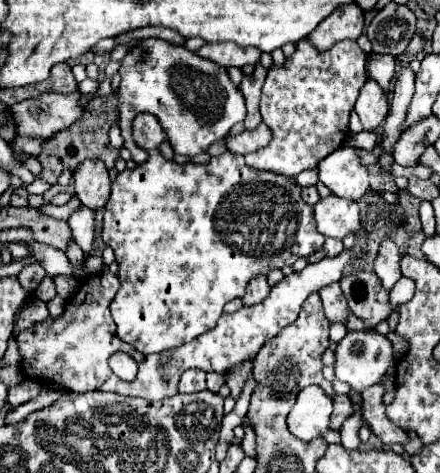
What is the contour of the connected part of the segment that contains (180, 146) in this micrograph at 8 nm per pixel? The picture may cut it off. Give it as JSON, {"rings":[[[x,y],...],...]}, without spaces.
{"rings":[[[160,38],[142,40],[140,46],[136,46],[122,60],[120,74],[120,132],[136,164],[142,164],[146,160],[146,152],[132,138],[132,120],[140,112],[154,114],[174,154],[186,156],[202,154],[212,142],[228,136],[230,128],[236,122],[242,122],[246,118],[244,96],[230,82],[226,68],[198,58],[184,46],[172,46]]]}

